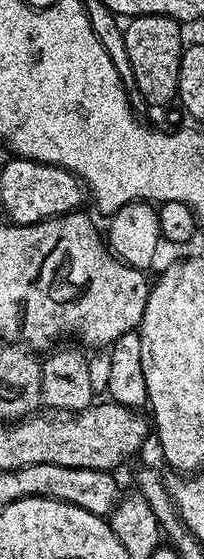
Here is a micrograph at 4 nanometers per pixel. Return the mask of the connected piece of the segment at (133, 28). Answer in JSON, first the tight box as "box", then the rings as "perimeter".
{"box":[124,16,184,106],"perimeter":[[[135,16],[125,25],[124,46],[136,78],[136,85],[150,106],[173,101],[178,94],[180,58],[184,47],[183,25],[167,16]]]}

